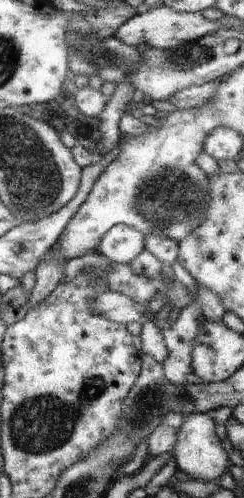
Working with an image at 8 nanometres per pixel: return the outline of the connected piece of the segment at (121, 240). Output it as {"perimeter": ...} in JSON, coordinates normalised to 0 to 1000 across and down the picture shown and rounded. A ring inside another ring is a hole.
{"perimeter":[[[516,448],[467,456],[418,480],[402,506],[471,528],[529,528],[590,502],[594,470]]]}

